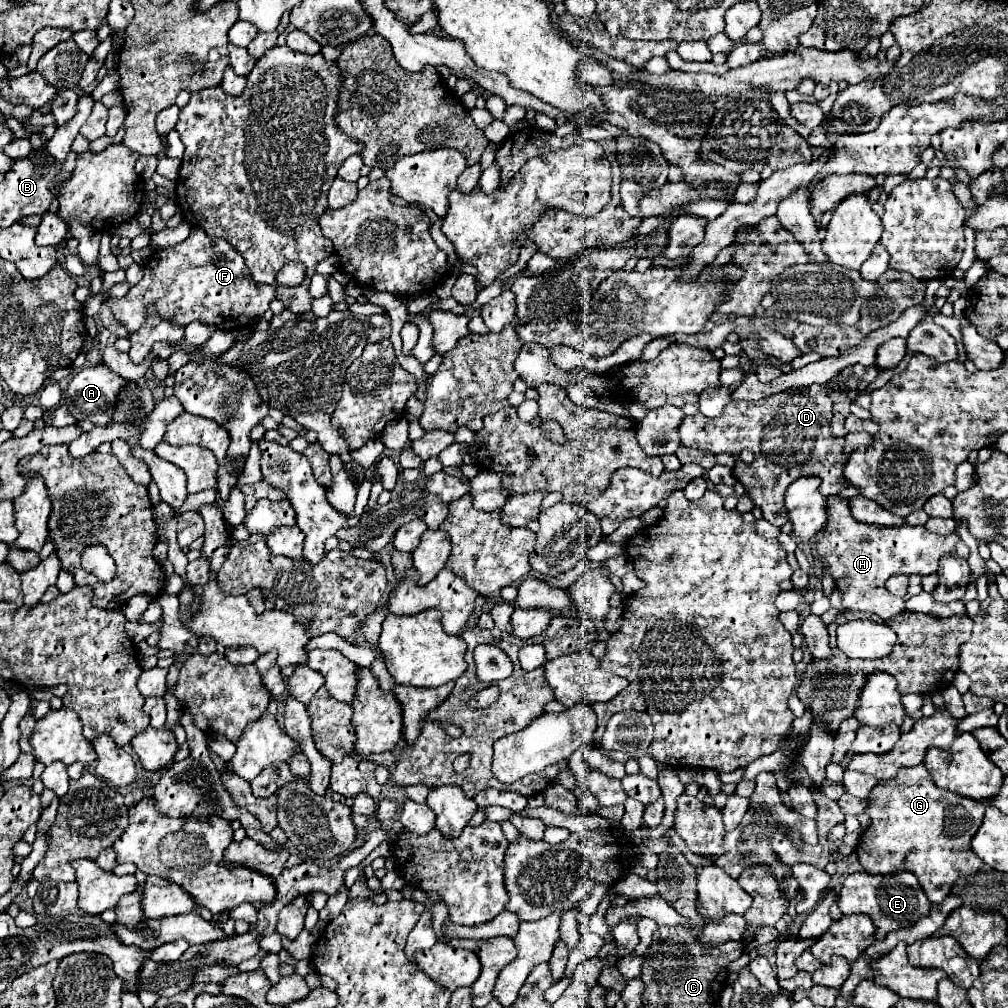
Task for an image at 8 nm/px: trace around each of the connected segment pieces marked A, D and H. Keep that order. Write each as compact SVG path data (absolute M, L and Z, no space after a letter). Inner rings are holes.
M105 365L85 367L69 379L63 391L63 405L77 421L89 419L95 425L109 425L119 389L127 379L105 369Z
M791 389L791 391L781 391L775 395L769 395L761 401L729 403L723 409L721 417L715 417L715 419L707 419L701 413L697 413L693 417L683 417L679 437L681 437L681 443L687 447L695 447L695 449L711 451L711 453L731 453L735 457L733 473L743 483L747 497L753 501L753 505L757 505L763 511L763 517L769 523L781 527L787 521L783 493L785 493L787 485L793 483L797 477L803 477L803 475L819 477L823 481L825 497L837 495L845 487L849 487L849 481L845 481L845 477L843 477L843 465L847 461L845 447L843 447L843 439L835 437L831 433L831 427L829 427L831 415L833 415L833 403L831 403L829 395L825 393L825 389ZM743 449L749 449L755 453L755 461L751 465L747 465L739 459L739 453Z
M829 497L827 499L827 527L821 531L817 541L817 555L821 563L829 569L835 587L843 597L843 609L847 611L869 611L879 615L883 621L889 621L893 615L905 609L905 601L887 591L885 581L897 573L919 573L929 575L939 567L943 555L955 553L959 535L937 535L925 527L913 525L895 525L881 527L861 523L851 515L849 499Z

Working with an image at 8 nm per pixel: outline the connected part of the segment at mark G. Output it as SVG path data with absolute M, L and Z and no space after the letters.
M925 765L905 767L895 779L879 781L869 793L865 813L871 817L871 825L857 845L861 865L871 873L909 869L931 903L941 903L957 877L983 867L983 861L971 853L971 837L983 821L985 805L937 787Z

